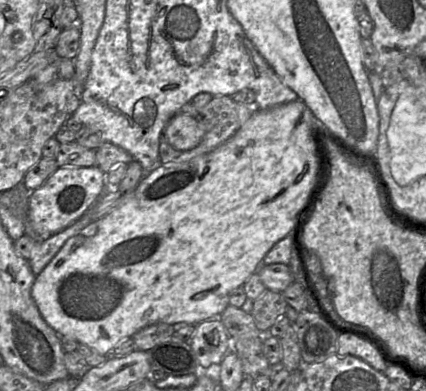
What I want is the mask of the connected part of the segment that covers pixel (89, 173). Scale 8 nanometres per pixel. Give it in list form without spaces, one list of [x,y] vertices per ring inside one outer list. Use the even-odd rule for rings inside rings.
[[[97,166],[59,167],[42,186],[30,192],[29,221],[39,238],[47,239],[79,220],[103,195],[105,175]]]

